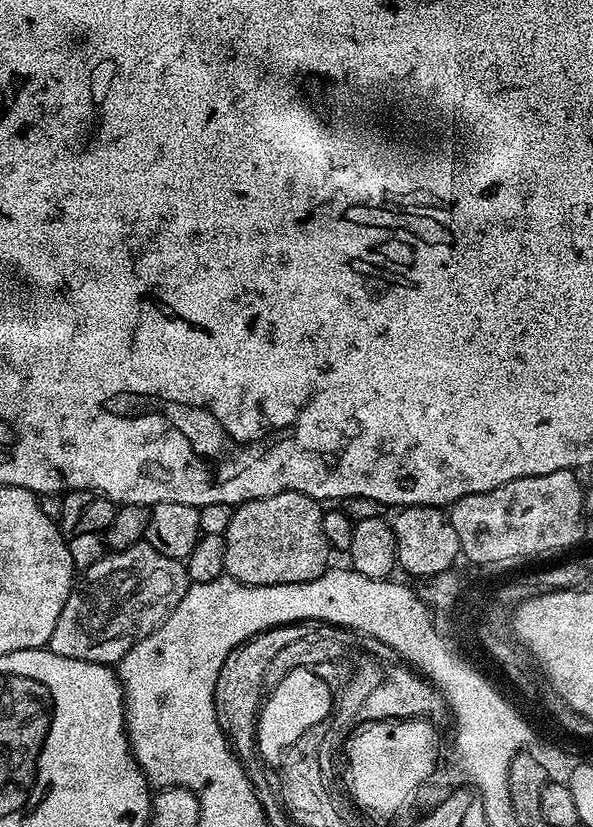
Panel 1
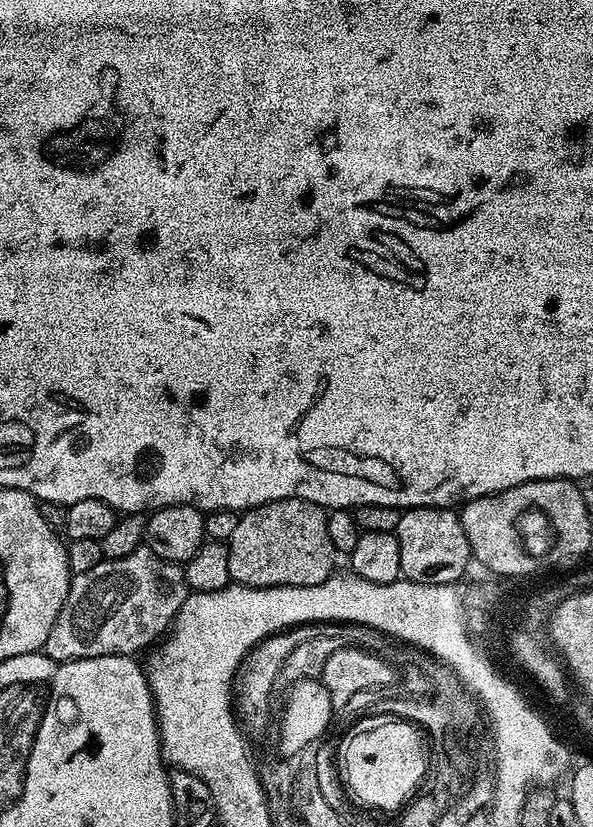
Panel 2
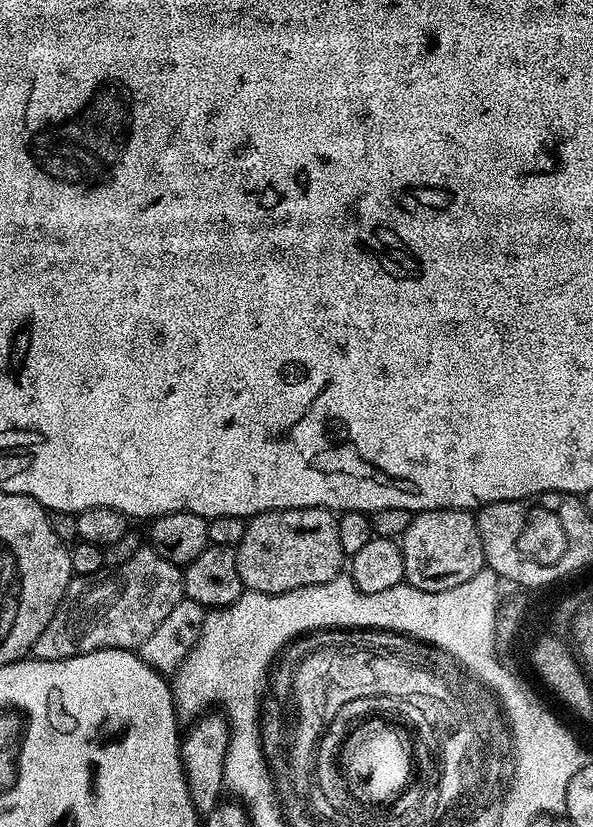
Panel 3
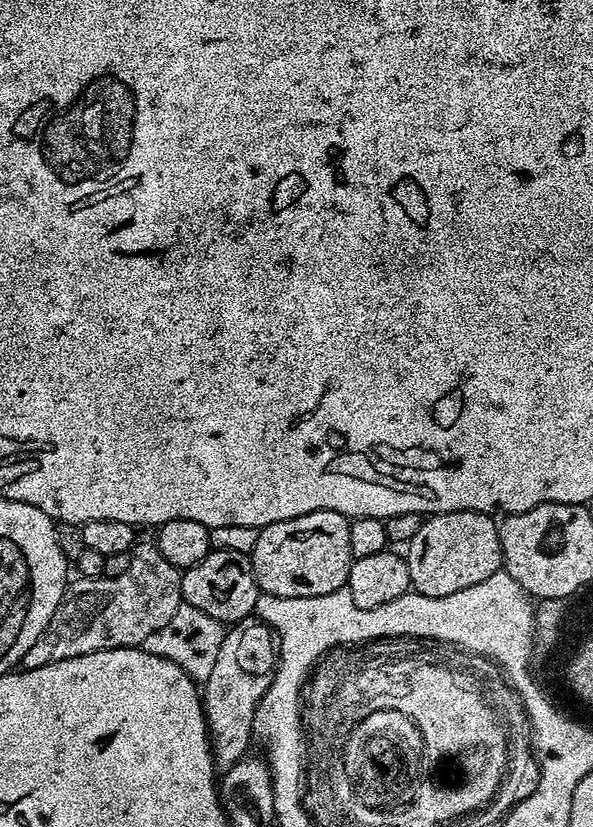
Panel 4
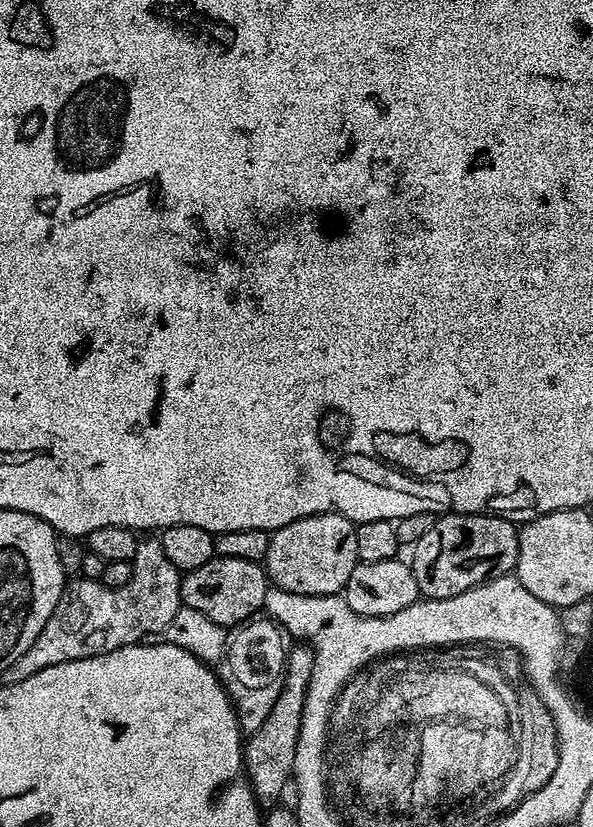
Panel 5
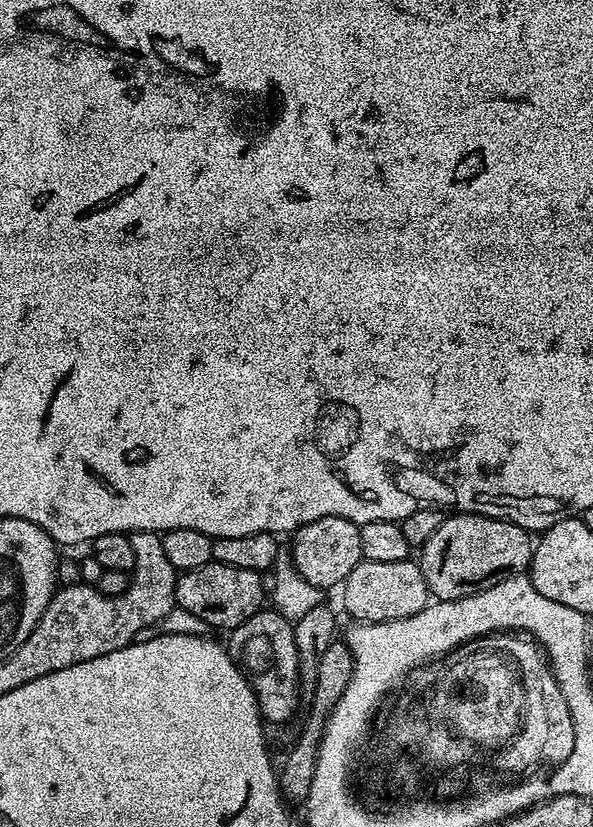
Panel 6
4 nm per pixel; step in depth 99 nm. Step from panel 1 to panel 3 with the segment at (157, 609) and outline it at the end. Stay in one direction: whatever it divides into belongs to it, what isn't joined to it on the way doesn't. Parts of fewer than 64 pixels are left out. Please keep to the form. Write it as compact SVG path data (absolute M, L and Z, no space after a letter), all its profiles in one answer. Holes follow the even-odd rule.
M145 546L137 547L132 557L123 564L113 567L109 576L101 575L101 580L93 579L85 592L73 591L63 601L62 607L44 628L44 632L36 639L30 652L38 660L65 660L71 656L81 656L87 652L97 652L107 648L139 649L158 628L162 625L174 606L177 606L184 595L184 574L181 565L171 564L161 556L155 548Z

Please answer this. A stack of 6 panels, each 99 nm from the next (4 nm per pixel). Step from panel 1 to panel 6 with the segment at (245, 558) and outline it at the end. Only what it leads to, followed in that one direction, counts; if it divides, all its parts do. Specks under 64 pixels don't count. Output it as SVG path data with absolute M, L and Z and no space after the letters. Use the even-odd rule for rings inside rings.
M341 516L318 518L318 522L310 522L306 526L297 528L291 540L290 562L298 570L298 574L302 574L302 578L317 590L339 589L344 579L362 559L360 525Z

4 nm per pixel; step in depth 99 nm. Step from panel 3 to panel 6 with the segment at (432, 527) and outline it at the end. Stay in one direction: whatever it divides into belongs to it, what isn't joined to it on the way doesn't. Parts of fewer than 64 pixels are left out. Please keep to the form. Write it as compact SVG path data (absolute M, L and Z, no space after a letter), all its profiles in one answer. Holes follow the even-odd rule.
M452 514L430 534L430 538L424 543L418 552L418 563L422 574L426 578L426 586L429 593L437 601L457 600L466 598L470 594L488 587L489 584L497 584L499 580L505 580L507 576L521 575L532 563L533 537L522 526L518 526L509 520L495 520L489 516L473 516L471 514Z

